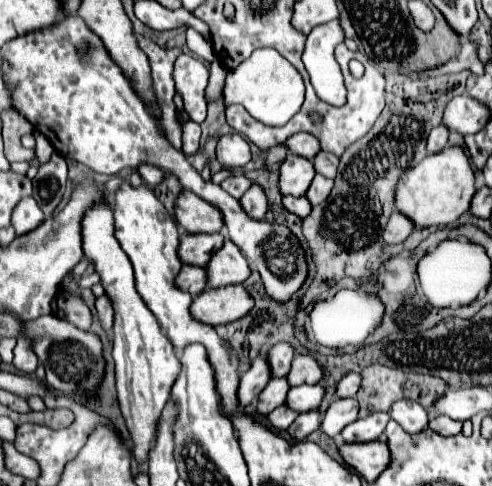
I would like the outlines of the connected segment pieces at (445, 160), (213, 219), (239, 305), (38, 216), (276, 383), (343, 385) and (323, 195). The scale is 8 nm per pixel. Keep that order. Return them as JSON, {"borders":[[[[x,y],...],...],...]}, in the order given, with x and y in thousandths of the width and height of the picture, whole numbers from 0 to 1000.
{"borders":[[[[911,298],[894,315],[858,327],[846,344],[829,348],[813,364],[805,385],[805,430],[833,447],[846,459],[846,467],[919,463],[923,455],[931,455],[939,438],[955,430],[963,397],[963,348],[943,302]]],[[[370,393],[358,414],[358,455],[382,479],[439,479],[455,471],[455,442],[390,393]]],[[[463,586],[443,595],[423,595],[402,607],[386,632],[394,656],[419,669],[459,669],[500,652],[516,632],[512,607],[496,586]]],[[[53,405],[33,422],[33,434],[24,442],[24,467],[28,467],[33,484],[53,484],[57,475],[69,475],[73,467],[81,467],[81,459],[89,459],[89,451],[93,451],[93,442],[77,426],[77,418],[65,405]]],[[[581,776],[553,780],[524,817],[524,850],[545,854],[549,846],[557,846],[565,833],[577,829],[585,805],[589,805],[589,788]]],[[[707,767],[703,776],[691,780],[683,809],[687,817],[724,817],[728,800],[732,800],[732,767]]],[[[642,360],[626,397],[622,397],[622,405],[630,409],[634,422],[646,422],[659,409],[667,409],[671,393],[675,393],[675,368],[659,368],[659,360]]]]}

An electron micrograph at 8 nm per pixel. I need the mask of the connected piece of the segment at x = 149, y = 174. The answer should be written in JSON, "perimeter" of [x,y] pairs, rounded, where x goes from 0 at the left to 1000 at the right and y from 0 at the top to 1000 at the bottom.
{"perimeter":[[[293,340],[293,344],[285,344],[280,356],[289,360],[293,372],[301,372],[301,377],[313,381],[313,385],[317,385],[317,381],[325,377],[325,368],[333,364],[333,356],[329,356],[321,344],[309,344],[309,340]]]}

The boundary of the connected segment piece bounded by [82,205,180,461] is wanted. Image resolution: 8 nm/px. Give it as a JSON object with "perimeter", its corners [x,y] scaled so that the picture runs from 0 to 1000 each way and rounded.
{"perimeter":[[[195,422],[175,438],[167,455],[167,496],[171,496],[167,504],[171,525],[195,549],[195,562],[203,562],[203,582],[211,586],[232,628],[228,735],[236,743],[240,825],[272,907],[268,928],[280,949],[293,949],[301,944],[301,928],[313,916],[309,899],[317,895],[317,866],[325,862],[325,850],[341,825],[358,772],[366,772],[366,739],[350,706],[341,706],[341,693],[329,685],[317,652],[293,628],[289,611],[272,591],[272,558],[244,500],[236,500],[228,430],[220,422],[203,422],[203,426]]]}

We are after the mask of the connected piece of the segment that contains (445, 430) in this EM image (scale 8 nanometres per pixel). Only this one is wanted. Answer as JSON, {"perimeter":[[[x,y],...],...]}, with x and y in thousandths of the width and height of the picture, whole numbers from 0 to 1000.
{"perimeter":[[[894,854],[886,862],[874,866],[874,883],[886,887],[890,895],[923,895],[923,891],[935,891],[939,887],[939,870],[935,866],[923,866],[923,862],[911,862],[907,854]]]}

